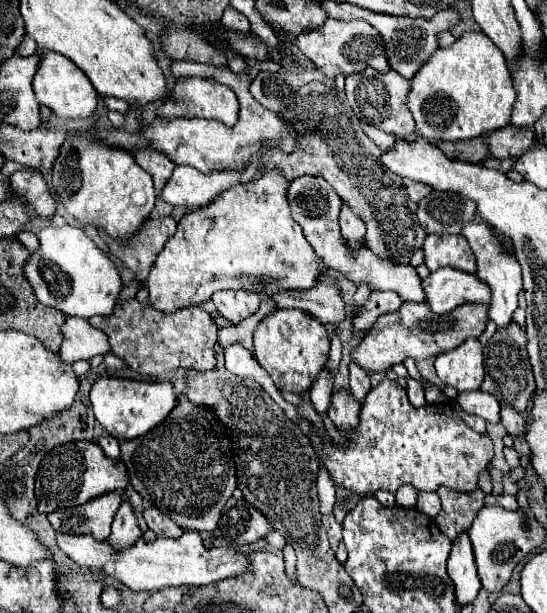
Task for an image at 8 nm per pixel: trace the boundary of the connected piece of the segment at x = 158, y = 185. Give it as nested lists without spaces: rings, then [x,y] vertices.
[[[139,149],[137,151],[137,157],[135,161],[153,175],[153,181],[155,181],[155,191],[159,193],[163,189],[163,185],[167,183],[167,179],[171,177],[173,169],[175,169],[175,163],[173,159],[169,159],[167,155],[161,155],[161,151],[149,151],[147,149]]]

